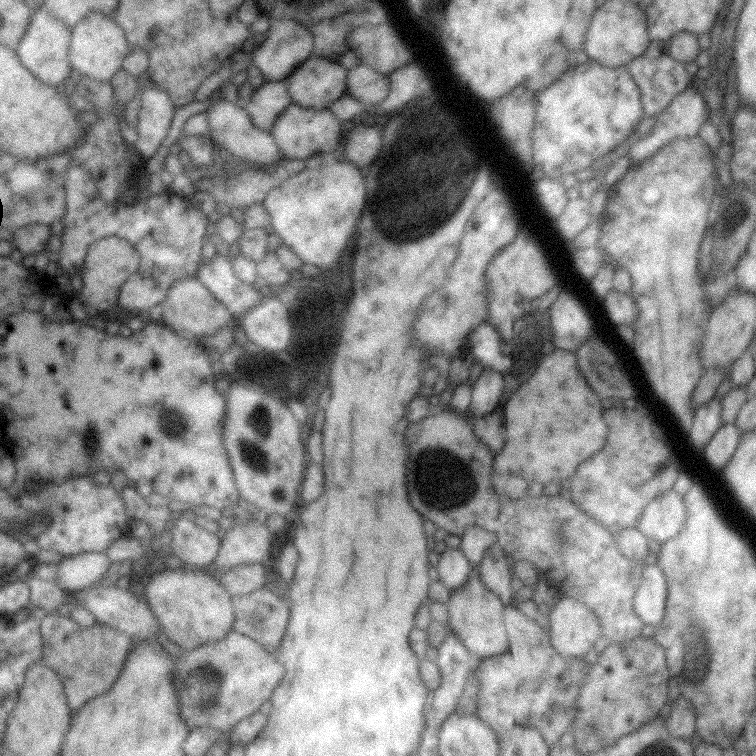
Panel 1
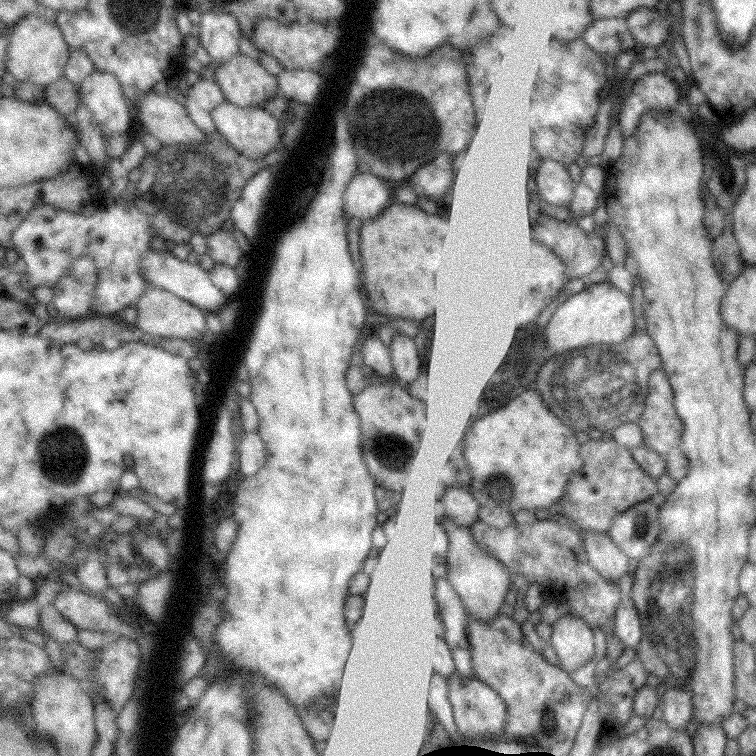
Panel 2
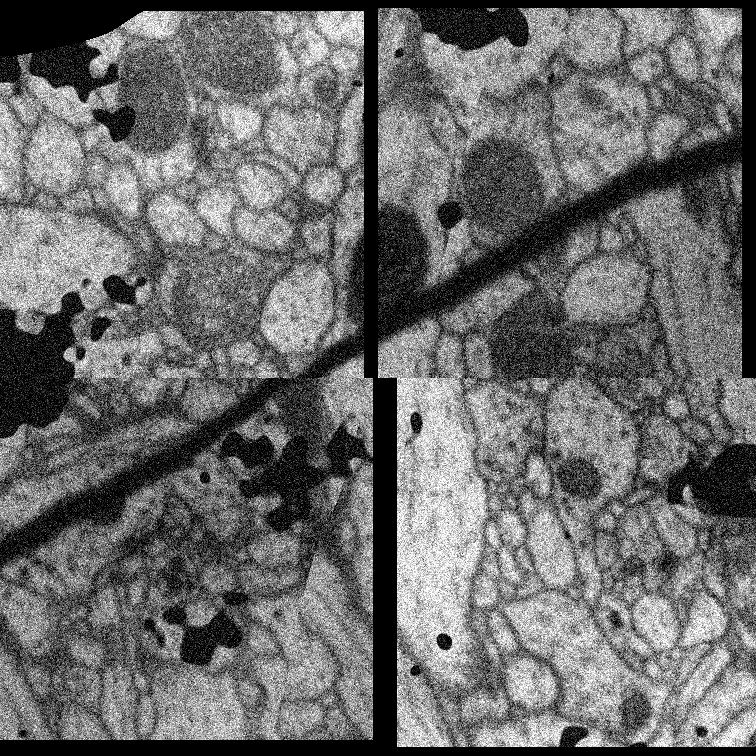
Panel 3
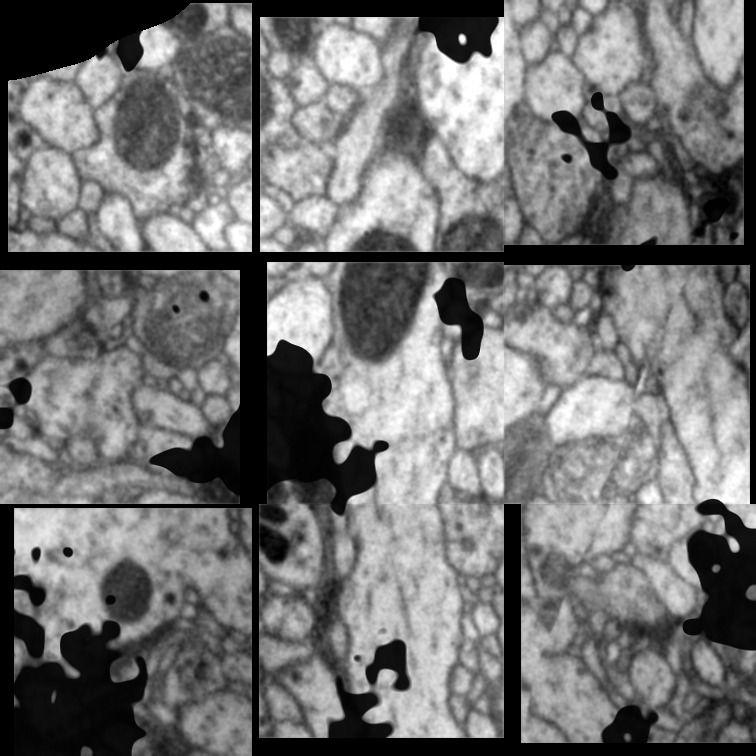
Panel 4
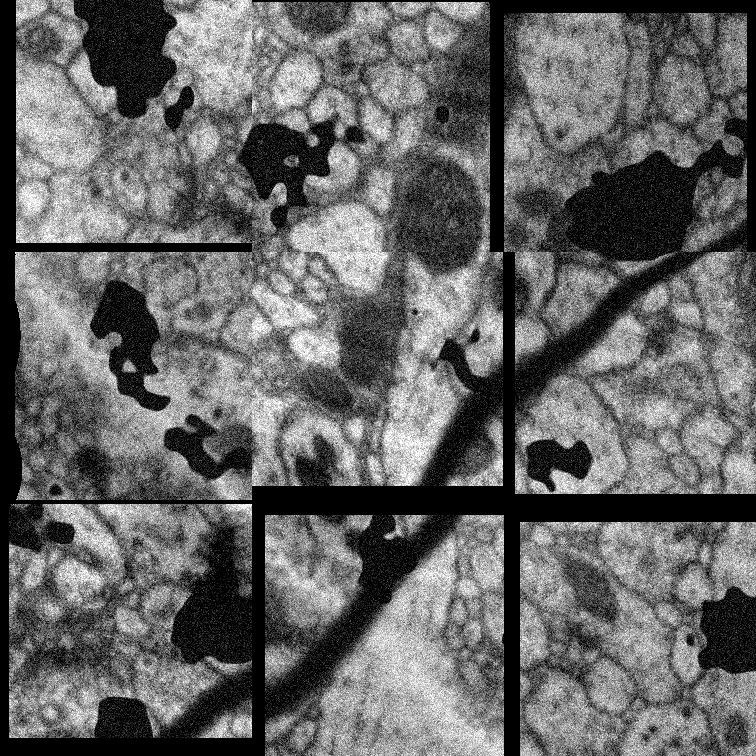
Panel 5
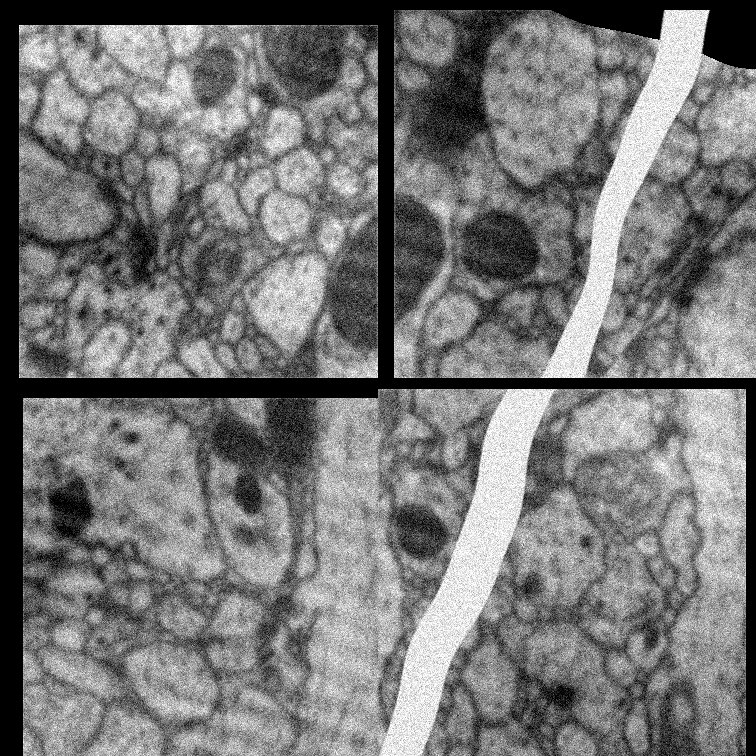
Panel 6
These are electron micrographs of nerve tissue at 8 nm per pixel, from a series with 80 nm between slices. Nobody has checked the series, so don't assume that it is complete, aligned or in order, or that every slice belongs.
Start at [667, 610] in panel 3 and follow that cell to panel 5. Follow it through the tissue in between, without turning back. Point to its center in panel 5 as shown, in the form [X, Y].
[610, 687]

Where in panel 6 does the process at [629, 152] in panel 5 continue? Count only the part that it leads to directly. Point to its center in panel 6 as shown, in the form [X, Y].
[641, 227]

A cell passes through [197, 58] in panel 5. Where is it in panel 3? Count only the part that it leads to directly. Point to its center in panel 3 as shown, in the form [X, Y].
[153, 123]

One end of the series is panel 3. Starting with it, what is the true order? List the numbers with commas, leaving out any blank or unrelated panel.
3, 4, 2, 6, 1, 5

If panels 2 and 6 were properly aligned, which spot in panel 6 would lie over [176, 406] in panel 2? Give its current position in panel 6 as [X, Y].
[182, 474]

